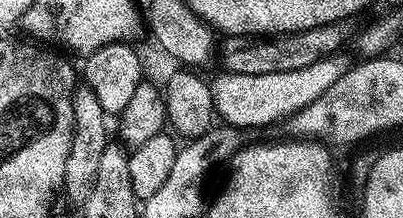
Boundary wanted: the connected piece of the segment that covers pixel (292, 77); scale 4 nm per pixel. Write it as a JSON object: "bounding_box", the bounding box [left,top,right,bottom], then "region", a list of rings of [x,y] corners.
{"bounding_box":[211,52,351,131],"region":[[[344,52],[332,53],[327,59],[319,59],[319,63],[311,63],[311,67],[303,67],[303,71],[287,71],[275,75],[239,75],[221,71],[211,81],[216,116],[220,120],[222,117],[226,126],[237,131],[261,129],[264,125],[275,124],[276,121],[284,122],[315,99],[319,99],[319,95],[323,95],[327,87],[347,75],[351,61],[345,56]]]}

